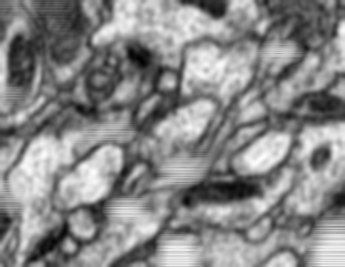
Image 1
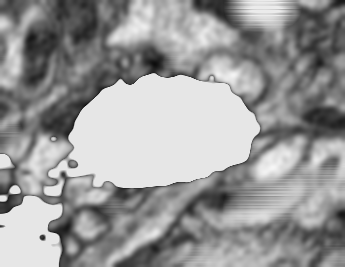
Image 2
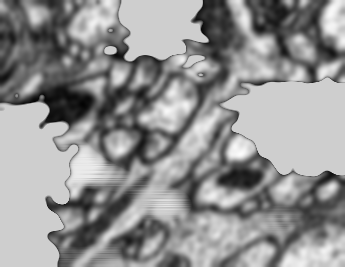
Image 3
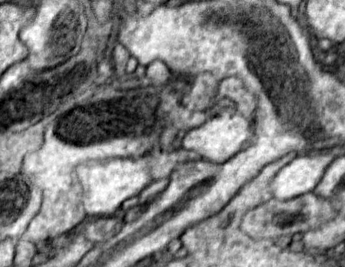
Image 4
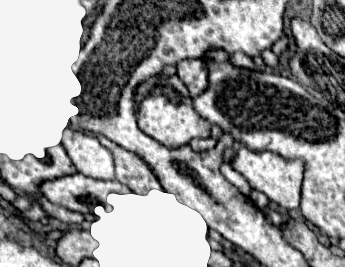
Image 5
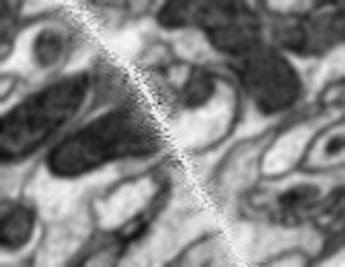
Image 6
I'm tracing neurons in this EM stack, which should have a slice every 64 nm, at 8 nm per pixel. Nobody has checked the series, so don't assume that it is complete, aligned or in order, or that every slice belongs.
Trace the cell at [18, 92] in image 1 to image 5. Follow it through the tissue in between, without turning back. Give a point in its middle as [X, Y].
[340, 17]

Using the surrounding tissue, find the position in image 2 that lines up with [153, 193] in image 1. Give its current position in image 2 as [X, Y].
[157, 199]

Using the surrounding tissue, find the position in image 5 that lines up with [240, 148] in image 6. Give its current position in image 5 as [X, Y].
[134, 147]

